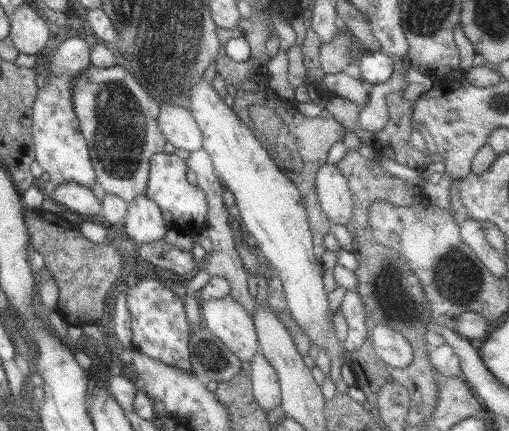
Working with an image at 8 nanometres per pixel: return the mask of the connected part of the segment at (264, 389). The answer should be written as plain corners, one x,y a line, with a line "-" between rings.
261,352
249,361
251,370
251,391
257,405
265,412
281,403
280,385
276,371
268,364

